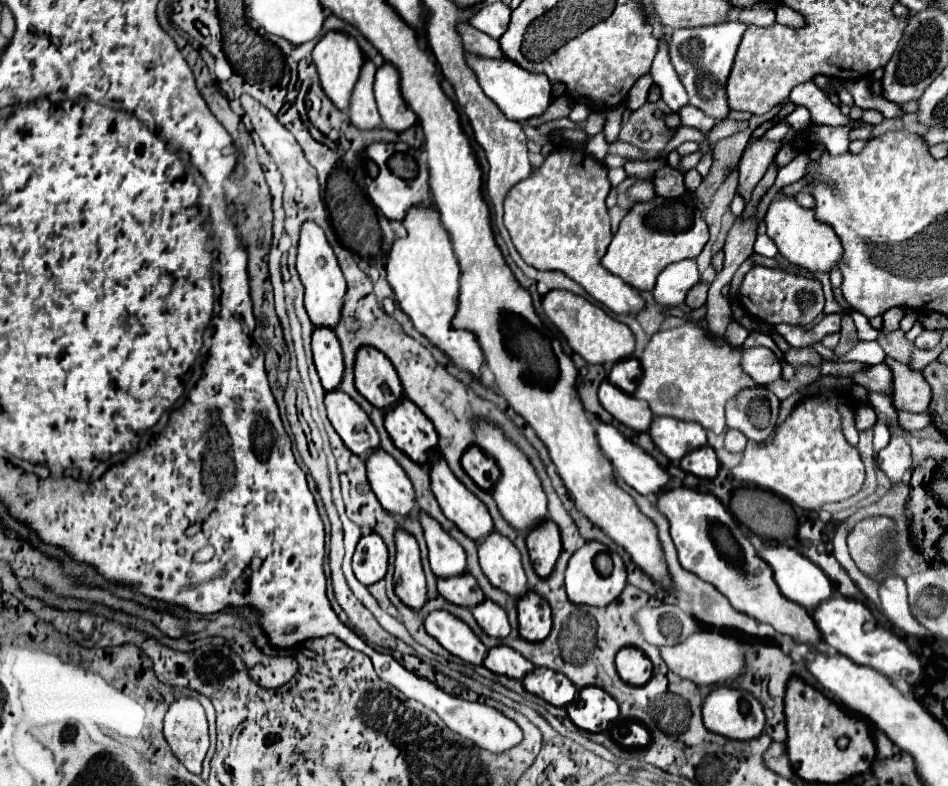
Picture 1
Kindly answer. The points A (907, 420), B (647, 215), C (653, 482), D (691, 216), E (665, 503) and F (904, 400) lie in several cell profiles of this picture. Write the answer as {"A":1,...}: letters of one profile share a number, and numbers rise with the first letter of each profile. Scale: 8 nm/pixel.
{"A":1,"B":2,"C":3,"D":2,"E":4,"F":5}

